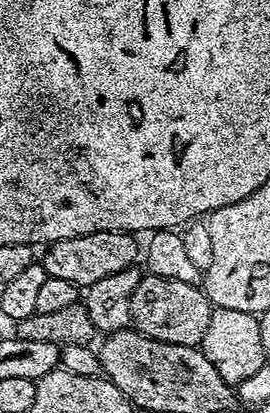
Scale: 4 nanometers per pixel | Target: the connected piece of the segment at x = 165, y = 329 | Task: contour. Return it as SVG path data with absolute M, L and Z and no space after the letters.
M143 276L131 297L131 322L137 332L164 343L201 346L204 331L208 331L208 319L212 306L205 292L192 283L180 283L176 279Z

